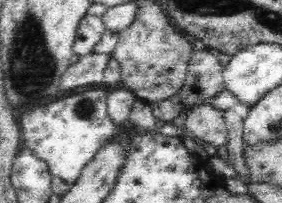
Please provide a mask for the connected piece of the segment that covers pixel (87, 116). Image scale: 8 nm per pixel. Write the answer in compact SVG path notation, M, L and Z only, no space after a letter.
M87 90L77 96L53 100L53 104L33 108L21 116L21 132L27 149L47 163L53 177L74 184L97 151L111 141L115 122L108 113L108 93L104 90Z

